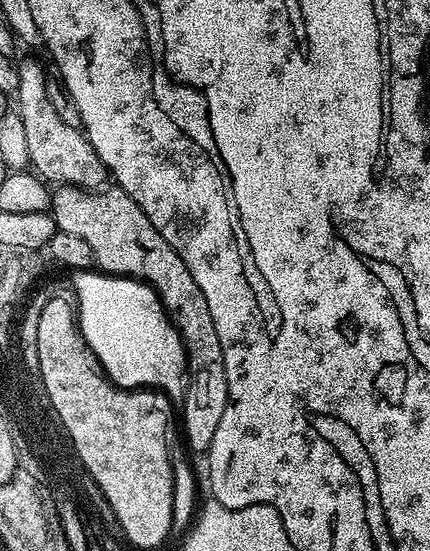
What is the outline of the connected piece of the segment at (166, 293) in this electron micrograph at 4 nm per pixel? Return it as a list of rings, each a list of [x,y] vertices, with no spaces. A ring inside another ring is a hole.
[[[60,186],[51,193],[50,215],[56,223],[57,232],[75,234],[88,243],[94,250],[95,267],[105,274],[122,276],[140,281],[156,292],[168,321],[176,328],[181,342],[184,343],[184,359],[186,361],[186,387],[184,390],[184,436],[194,451],[207,453],[210,442],[214,442],[214,430],[218,430],[218,422],[222,422],[222,414],[228,405],[228,387],[226,386],[226,366],[222,362],[222,344],[218,338],[218,330],[214,330],[214,318],[210,318],[210,306],[206,306],[206,298],[202,298],[202,290],[198,290],[198,282],[186,270],[186,262],[154,230],[150,218],[142,214],[138,202],[134,202],[120,188],[105,187],[103,190],[85,190]]]

